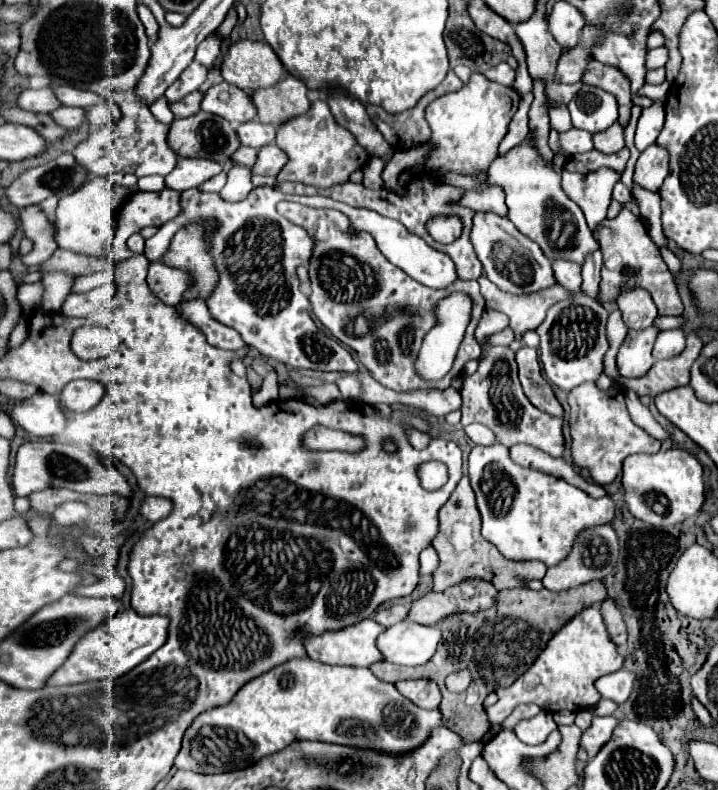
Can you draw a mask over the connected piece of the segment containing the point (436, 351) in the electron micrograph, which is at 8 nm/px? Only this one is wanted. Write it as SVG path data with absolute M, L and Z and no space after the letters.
M452 294L452 296L446 296L444 300L440 300L438 308L436 308L436 318L438 318L438 324L436 328L432 328L428 334L426 334L426 340L422 342L422 350L418 354L418 360L416 360L416 372L420 372L424 378L428 380L436 380L436 378L442 378L450 368L452 368L452 362L454 362L454 356L458 352L458 346L462 342L462 336L464 336L464 330L468 326L468 320L470 320L470 308L472 308L472 302L468 296L464 294Z

